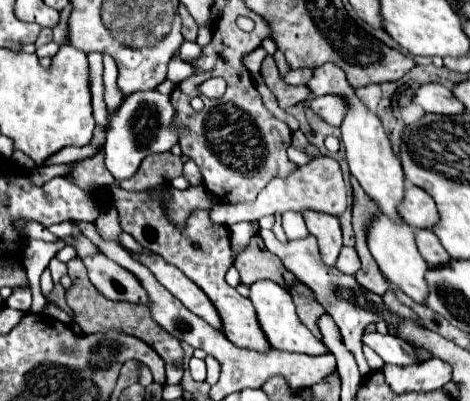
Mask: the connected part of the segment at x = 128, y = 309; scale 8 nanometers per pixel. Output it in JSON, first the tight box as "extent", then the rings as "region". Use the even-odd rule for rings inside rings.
{"extent":[65,257,184,384],"region":[[[79,257],[67,261],[67,271],[69,271],[69,277],[73,279],[73,285],[67,289],[65,299],[67,299],[67,305],[71,307],[71,311],[75,313],[75,323],[81,327],[81,331],[83,331],[83,333],[97,333],[97,331],[107,331],[107,329],[119,329],[119,331],[123,331],[123,333],[129,333],[129,335],[139,337],[141,341],[149,343],[165,361],[166,384],[179,384],[184,372],[183,367],[181,367],[181,359],[183,359],[181,343],[179,343],[177,339],[173,339],[172,335],[165,335],[167,331],[163,331],[163,329],[151,319],[151,313],[147,311],[147,307],[145,307],[145,305],[139,305],[139,303],[111,301],[111,299],[103,297],[103,295],[93,287],[93,283],[89,281],[87,269],[83,267],[83,261],[81,261]]]}

